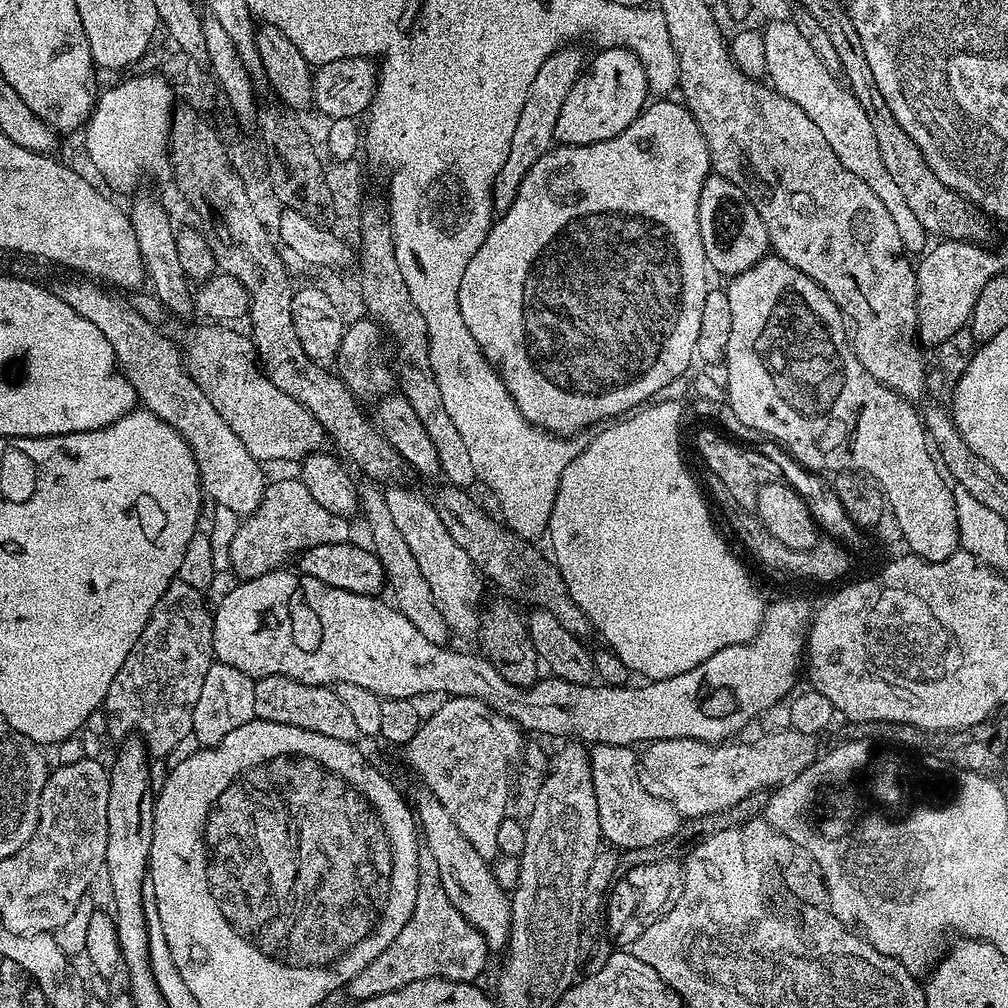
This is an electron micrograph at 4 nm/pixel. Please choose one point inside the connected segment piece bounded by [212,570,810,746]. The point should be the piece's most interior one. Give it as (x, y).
(281, 623)

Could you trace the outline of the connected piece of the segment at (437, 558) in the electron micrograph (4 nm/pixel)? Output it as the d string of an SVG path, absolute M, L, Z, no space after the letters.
M396 486L383 489L386 506L394 518L394 526L398 526L402 539L410 545L410 550L418 561L426 582L430 585L430 594L434 594L434 606L442 610L442 618L446 618L449 629L455 635L457 632L460 636L475 637L480 630L478 609L485 599L484 587L486 587L480 569L470 558L470 554L466 554L466 550L462 550L462 546L458 546L458 542L450 538L442 518L438 518L435 503L429 497L427 500L422 493L415 492L412 488L392 487Z

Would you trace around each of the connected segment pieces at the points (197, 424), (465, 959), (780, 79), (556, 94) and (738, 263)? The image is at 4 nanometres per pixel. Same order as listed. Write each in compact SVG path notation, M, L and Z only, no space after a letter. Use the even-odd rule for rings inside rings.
M91 278L72 279L76 280L64 280L55 285L56 296L86 318L86 322L94 322L94 326L106 334L106 342L110 342L114 350L120 371L130 386L134 386L137 401L186 438L186 446L190 446L194 462L198 462L203 495L207 499L209 496L213 505L226 506L226 510L234 510L234 514L242 518L258 510L266 487L261 461L256 460L242 442L238 442L238 434L226 426L222 414L214 410L210 398L202 394L198 382L188 375L181 349L177 345L175 348L151 324L153 321L149 317L141 316L126 301L111 296L116 294L107 287Z
M427 850L420 853L420 873L418 874L418 898L413 900L412 914L410 922L404 924L402 930L396 932L396 939L386 948L382 950L382 954L378 954L378 958L374 958L374 962L370 962L370 966L366 966L366 970L362 970L362 974L358 974L348 983L346 992L347 995L352 995L353 1001L365 1000L366 998L378 998L378 994L390 994L394 990L398 990L402 986L406 986L410 982L418 982L426 978L438 978L441 976L444 980L467 980L469 982L479 981L479 976L483 974L484 967L488 964L490 953L488 950L488 943L482 938L482 934L471 924L462 913L450 902L450 898L446 898L446 890L442 890L442 882L438 878L438 866L434 866L434 858L427 852Z
M773 20L765 28L768 29L763 29L762 35L766 42L766 70L771 87L790 98L790 102L802 106L802 110L810 114L814 126L822 130L826 142L830 142L830 150L838 154L838 162L842 162L842 166L846 166L850 174L858 174L858 178L862 178L862 182L866 182L866 186L870 186L870 190L878 194L882 206L886 206L890 218L894 221L894 227L898 229L898 238L902 238L905 253L923 253L930 237L924 231L922 222L918 222L917 216L910 211L906 197L890 179L886 165L882 162L878 138L874 138L870 118L866 118L866 110L862 110L854 94L826 70L810 42L802 38L792 23L787 20Z
M565 46L550 54L550 58L542 62L538 74L534 74L534 82L530 82L526 106L522 106L522 114L518 114L518 126L514 126L514 138L510 138L510 154L492 183L492 207L497 213L508 211L518 194L518 186L522 186L522 178L532 172L538 158L547 156L554 147L554 126L558 123L562 102L566 102L566 94L570 94L574 82L586 68L586 55L576 47Z
M709 174L698 198L698 226L702 234L702 246L708 259L708 267L713 273L721 272L724 278L731 278L750 270L758 261L769 255L768 231L762 214L726 178Z

